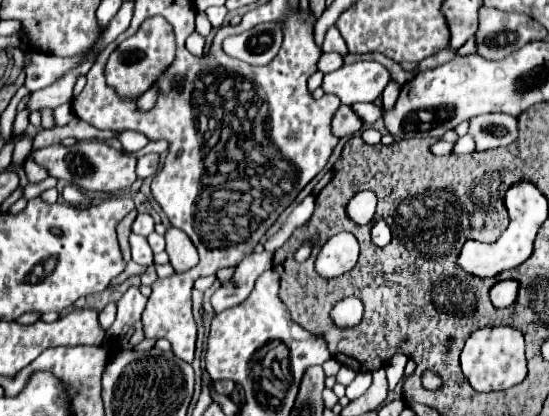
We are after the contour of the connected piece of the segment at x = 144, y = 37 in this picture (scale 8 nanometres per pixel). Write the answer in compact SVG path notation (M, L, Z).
M153 16L141 24L139 32L135 32L131 38L121 42L115 52L111 52L107 66L105 66L105 82L111 86L121 98L125 100L137 100L141 94L145 94L171 66L175 60L175 36L171 26L161 16Z

